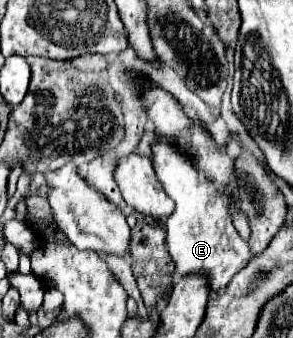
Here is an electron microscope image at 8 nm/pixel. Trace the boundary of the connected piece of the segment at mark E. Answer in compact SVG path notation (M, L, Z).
M164 137L154 145L152 151L152 161L164 185L164 191L176 205L174 213L166 219L166 245L176 265L176 275L206 275L210 279L210 289L214 293L220 293L230 283L230 279L242 267L246 267L248 259L252 257L250 247L234 229L224 199L216 195L212 183L208 183L204 175L196 171L188 157L180 155Z

